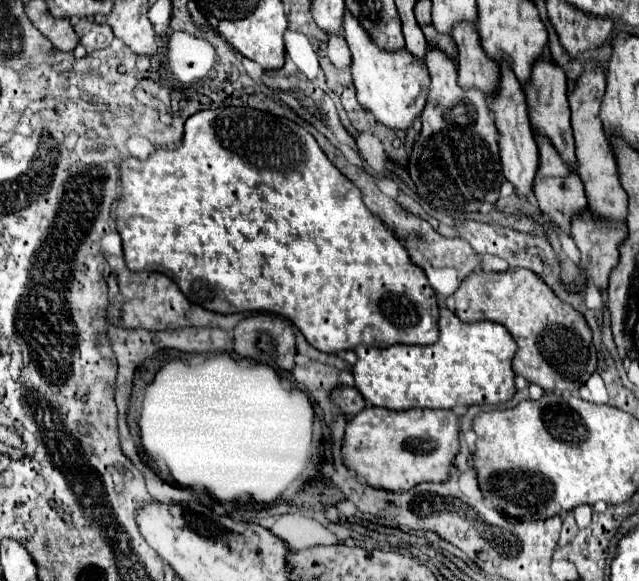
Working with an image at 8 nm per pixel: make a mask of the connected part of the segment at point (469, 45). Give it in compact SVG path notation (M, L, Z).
M459 22L453 26L451 36L457 44L457 68L459 68L459 86L461 88L479 88L487 96L497 90L499 66L491 60L471 22Z

